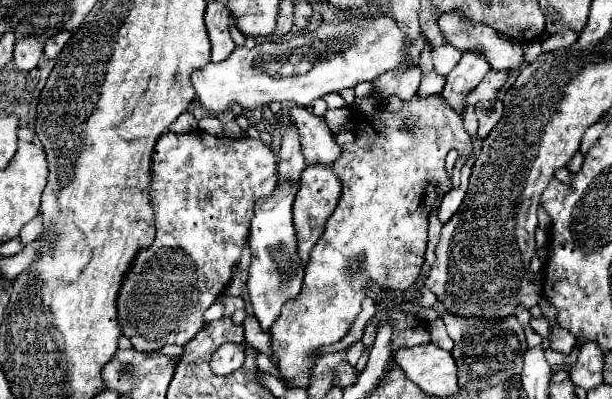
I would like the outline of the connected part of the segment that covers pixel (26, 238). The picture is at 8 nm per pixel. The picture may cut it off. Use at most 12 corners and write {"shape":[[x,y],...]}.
{"shape":[[41,218],[33,220],[19,234],[23,246],[43,234]]}

